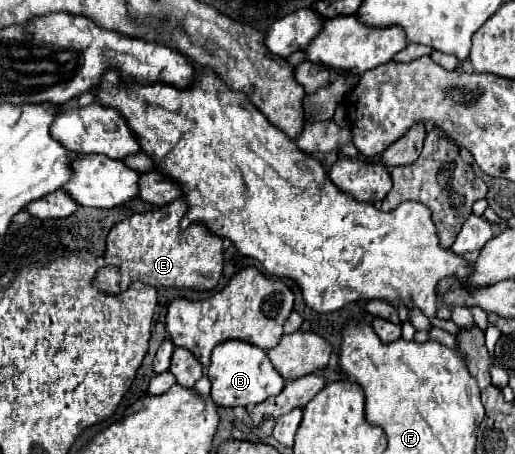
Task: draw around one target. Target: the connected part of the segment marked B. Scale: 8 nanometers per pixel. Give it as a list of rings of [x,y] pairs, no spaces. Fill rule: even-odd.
[[[224,341],[222,345],[216,345],[206,375],[212,383],[212,401],[222,407],[256,405],[270,395],[278,395],[284,387],[284,379],[272,367],[266,351],[244,341]]]

